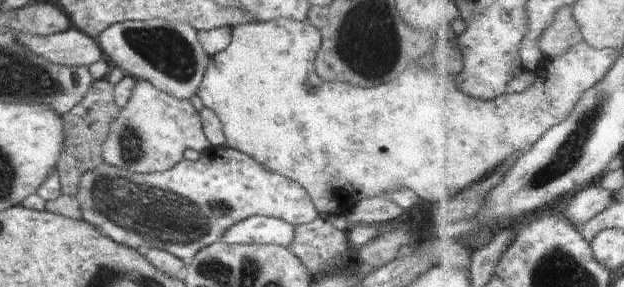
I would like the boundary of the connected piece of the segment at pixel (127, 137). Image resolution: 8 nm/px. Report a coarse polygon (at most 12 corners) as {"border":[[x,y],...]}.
{"border":[[138,80],[101,147],[108,165],[169,170],[209,147],[199,112]]}

